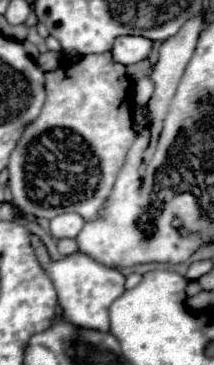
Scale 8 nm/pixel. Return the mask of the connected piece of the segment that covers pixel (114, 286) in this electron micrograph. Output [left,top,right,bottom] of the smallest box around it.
[32,235,126,331]

